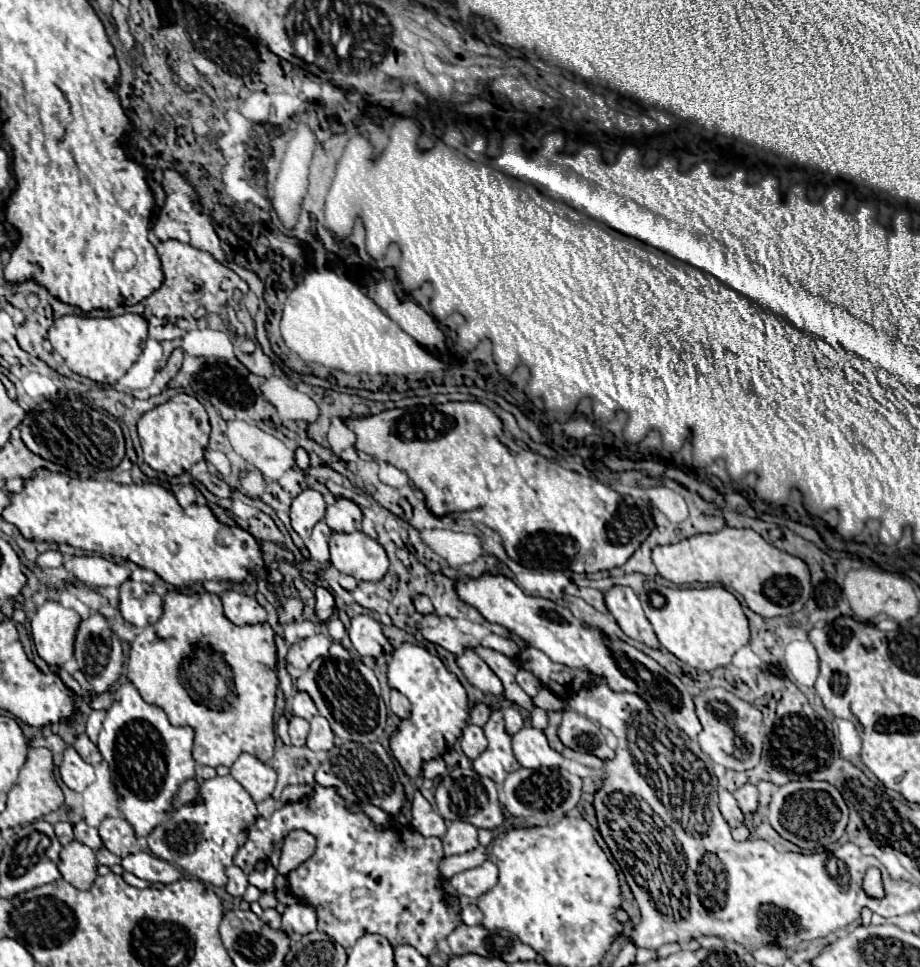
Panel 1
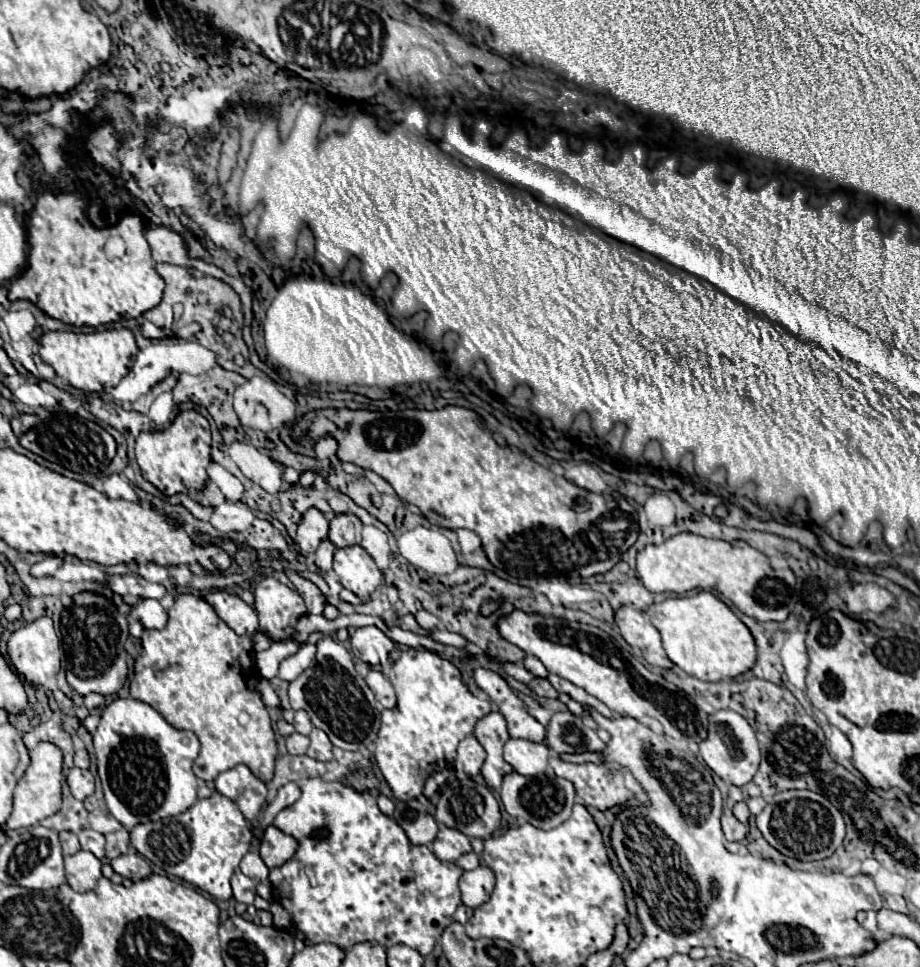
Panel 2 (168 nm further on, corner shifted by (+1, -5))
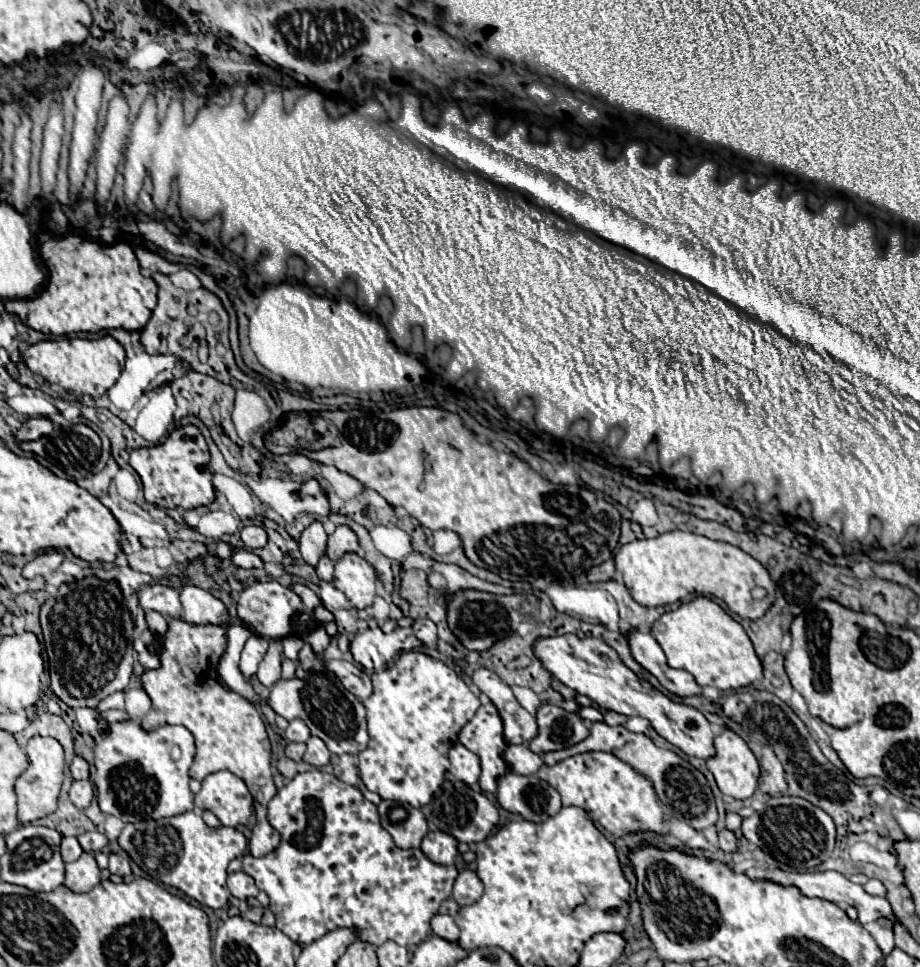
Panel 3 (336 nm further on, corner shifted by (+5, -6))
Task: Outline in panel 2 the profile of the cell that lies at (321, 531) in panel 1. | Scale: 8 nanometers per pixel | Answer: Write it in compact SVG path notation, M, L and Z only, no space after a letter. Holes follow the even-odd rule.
M325 539L325 541L319 545L317 553L315 553L315 565L317 565L321 571L331 571L333 553L335 553L335 545L333 545L329 539Z

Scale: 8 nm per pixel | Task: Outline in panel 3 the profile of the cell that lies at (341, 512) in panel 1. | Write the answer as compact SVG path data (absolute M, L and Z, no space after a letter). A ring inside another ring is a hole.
M337 526L337 530L329 536L327 556L331 560L339 560L347 552L357 552L357 548L359 548L357 534L349 526Z

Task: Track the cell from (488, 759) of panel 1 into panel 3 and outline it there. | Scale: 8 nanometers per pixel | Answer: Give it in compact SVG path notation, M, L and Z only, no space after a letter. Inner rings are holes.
M493 704L481 706L459 732L459 740L481 758L481 790L495 792L497 780L507 772L507 764L501 758L507 742L503 738L503 722L497 708Z

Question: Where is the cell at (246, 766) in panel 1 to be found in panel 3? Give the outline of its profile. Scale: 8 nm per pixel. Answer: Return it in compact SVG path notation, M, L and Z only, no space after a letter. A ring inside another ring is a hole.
M229 770L209 774L203 780L201 792L195 796L195 806L211 810L223 826L243 826L253 814L253 796L245 782Z

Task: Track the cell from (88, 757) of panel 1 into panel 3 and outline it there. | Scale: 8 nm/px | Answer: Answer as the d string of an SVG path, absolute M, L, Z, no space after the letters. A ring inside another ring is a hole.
M75 756L69 768L71 768L71 774L75 780L87 780L89 778L89 764L85 762L85 758Z

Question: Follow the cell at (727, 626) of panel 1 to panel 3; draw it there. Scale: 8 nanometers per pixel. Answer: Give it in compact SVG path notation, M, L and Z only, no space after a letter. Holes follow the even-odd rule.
M705 596L665 612L659 616L659 620L655 620L651 632L661 644L667 656L667 664L671 668L683 668L693 674L699 686L709 684L717 690L731 690L749 686L761 678L761 660L757 658L743 626L735 622L717 602Z

